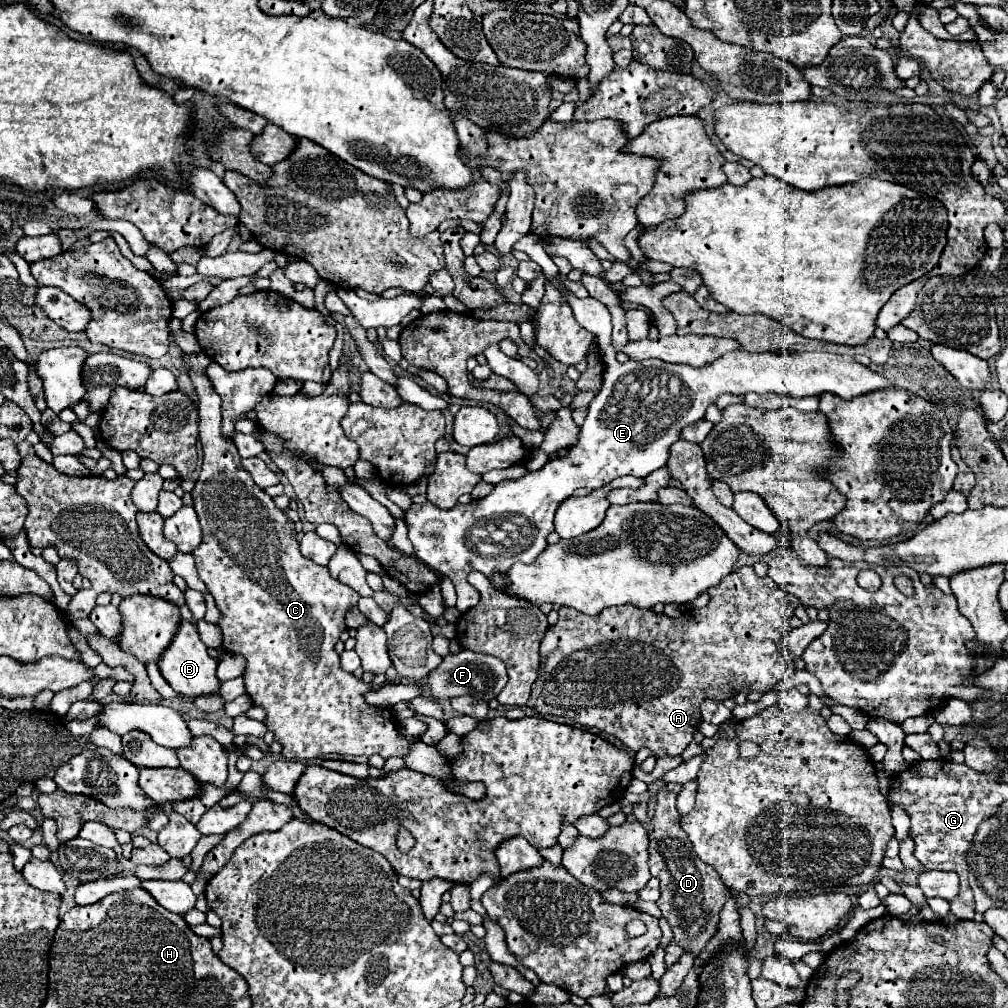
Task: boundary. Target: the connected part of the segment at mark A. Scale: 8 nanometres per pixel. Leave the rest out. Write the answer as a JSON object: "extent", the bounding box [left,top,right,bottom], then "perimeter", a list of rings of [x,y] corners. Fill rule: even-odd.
{"extent":[527,566,801,758],"perimeter":[[[743,566],[735,572],[731,572],[725,580],[721,580],[719,586],[713,586],[709,590],[711,602],[705,608],[695,608],[685,612],[681,618],[669,618],[665,614],[657,614],[651,608],[645,610],[637,610],[637,606],[613,606],[609,610],[601,610],[601,614],[597,616],[585,616],[573,608],[559,608],[559,620],[555,626],[551,626],[545,632],[545,638],[541,642],[541,666],[539,666],[539,676],[531,688],[531,698],[527,702],[527,706],[531,710],[535,710],[537,714],[545,716],[545,718],[555,718],[557,722],[571,722],[575,726],[589,726],[589,728],[597,728],[601,732],[613,734],[617,740],[621,740],[629,750],[637,752],[641,748],[649,748],[653,752],[655,758],[661,756],[679,756],[691,742],[693,742],[693,734],[699,730],[701,724],[701,702],[705,698],[713,698],[713,700],[727,700],[727,698],[735,698],[739,692],[743,694],[751,694],[751,692],[771,692],[775,690],[775,686],[785,680],[787,676],[795,674],[795,664],[793,658],[785,658],[785,654],[781,654],[781,638],[791,630],[789,626],[789,618],[793,616],[793,610],[801,604],[793,594],[785,592],[777,582],[773,582],[769,576],[765,578],[757,578],[751,566]]]}

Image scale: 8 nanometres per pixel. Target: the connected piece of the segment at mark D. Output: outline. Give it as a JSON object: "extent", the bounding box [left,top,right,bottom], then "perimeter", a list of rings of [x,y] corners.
{"extent":[649,790,731,958],"perimeter":[[[661,790],[655,798],[657,804],[651,820],[653,830],[649,832],[649,870],[661,880],[661,898],[657,900],[657,906],[673,930],[673,942],[677,942],[683,952],[691,952],[695,958],[701,950],[705,950],[709,938],[717,934],[719,912],[731,890],[721,882],[717,872],[695,854],[691,840],[679,824],[681,816],[675,808],[675,794]]]}

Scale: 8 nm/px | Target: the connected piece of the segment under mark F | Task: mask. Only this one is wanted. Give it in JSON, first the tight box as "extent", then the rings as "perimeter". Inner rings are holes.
{"extent":[427,650,507,702],"perimeter":[[[461,650],[457,654],[449,654],[443,658],[443,662],[429,672],[427,676],[427,692],[433,700],[451,700],[457,696],[473,696],[477,700],[489,702],[491,698],[497,698],[497,694],[507,684],[507,672],[501,660],[489,654],[477,654],[471,650]]]}

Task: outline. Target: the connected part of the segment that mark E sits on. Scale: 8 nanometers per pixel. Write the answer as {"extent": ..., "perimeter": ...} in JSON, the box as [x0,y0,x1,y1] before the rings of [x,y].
{"extent":[405,232,895,612],"perimeter":[[[533,232],[525,234],[525,238],[519,238],[513,248],[527,252],[529,258],[543,268],[545,278],[551,284],[555,284],[561,292],[565,292],[565,298],[571,304],[577,322],[597,336],[599,346],[601,346],[599,350],[607,362],[607,370],[605,370],[601,394],[597,394],[593,398],[593,402],[589,404],[589,414],[581,426],[581,438],[577,440],[577,446],[571,446],[565,456],[549,460],[541,470],[527,472],[523,478],[499,482],[493,488],[493,492],[481,500],[471,500],[469,504],[457,504],[451,510],[441,510],[435,504],[425,502],[421,506],[413,504],[405,512],[405,522],[409,526],[409,540],[415,548],[415,556],[421,562],[425,562],[431,570],[435,570],[437,574],[443,574],[443,576],[453,580],[453,584],[457,588],[457,608],[461,612],[465,612],[477,604],[477,590],[471,588],[467,582],[469,572],[477,570],[493,580],[493,572],[499,572],[505,576],[515,562],[529,564],[529,562],[537,560],[537,556],[547,548],[547,536],[555,530],[553,516],[563,500],[567,500],[577,488],[595,490],[595,488],[601,488],[601,486],[609,484],[611,480],[625,476],[625,474],[645,478],[653,470],[665,466],[669,462],[669,446],[673,446],[673,442],[681,440],[681,428],[689,426],[693,422],[699,422],[705,416],[707,406],[715,404],[721,394],[745,396],[749,392],[755,392],[755,394],[773,392],[773,394],[787,398],[787,396],[821,396],[823,392],[833,392],[833,394],[849,400],[849,398],[857,398],[861,394],[873,392],[873,390],[885,390],[885,386],[895,386],[889,378],[885,378],[885,376],[869,370],[867,366],[855,362],[855,358],[829,354],[829,352],[725,354],[719,360],[715,360],[713,364],[703,366],[703,368],[693,368],[693,366],[685,366],[685,364],[669,364],[669,362],[661,362],[657,358],[649,358],[645,362],[629,360],[629,362],[621,364],[621,362],[617,362],[617,358],[611,356],[611,314],[605,308],[605,304],[601,304],[595,298],[581,300],[571,290],[565,288],[565,284],[561,282],[559,268],[545,254],[543,238],[537,238],[537,234],[533,234]]]}

